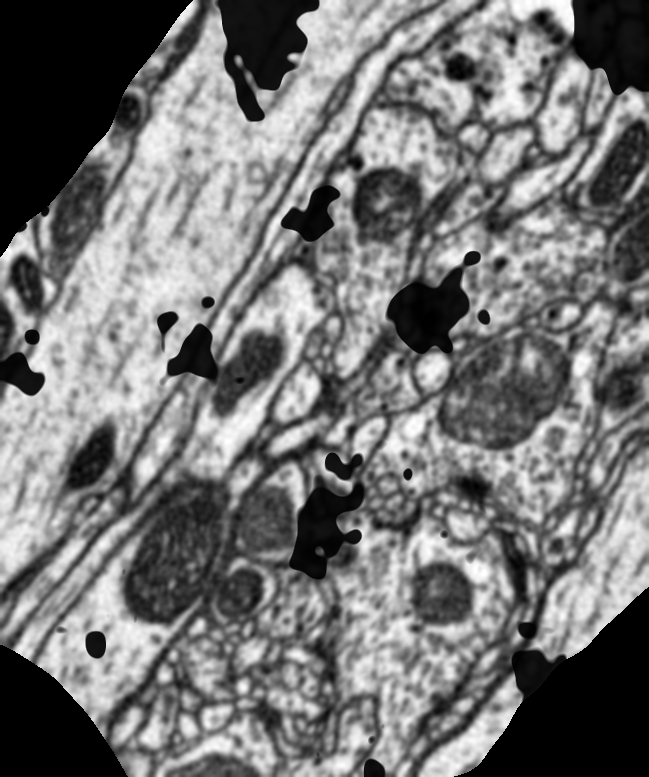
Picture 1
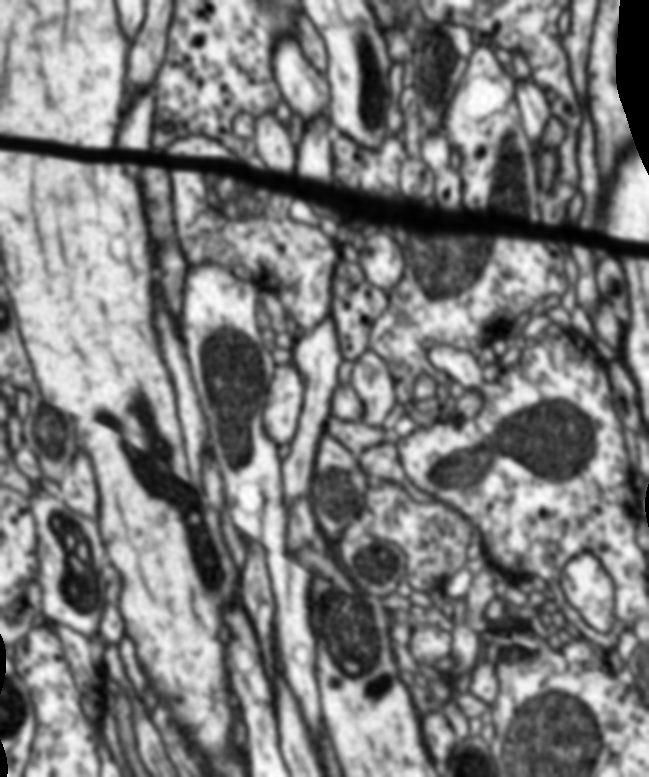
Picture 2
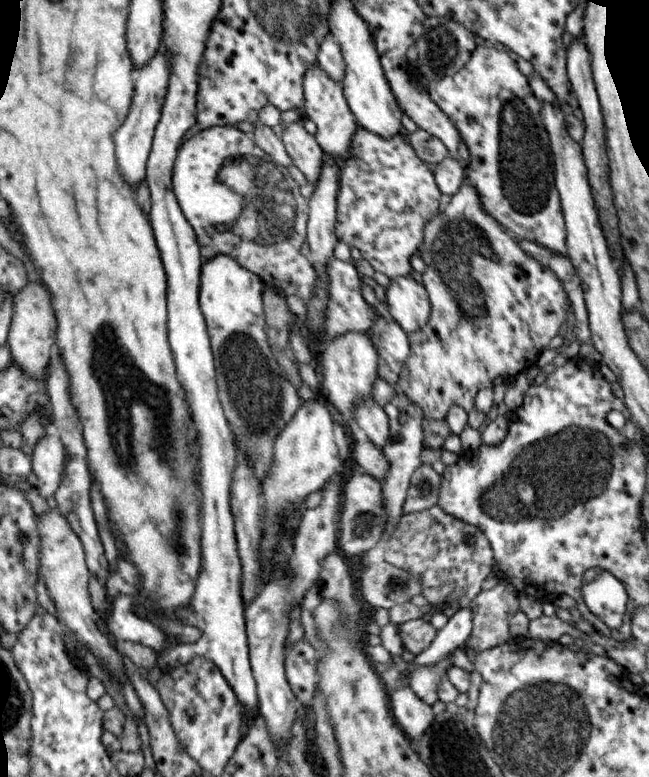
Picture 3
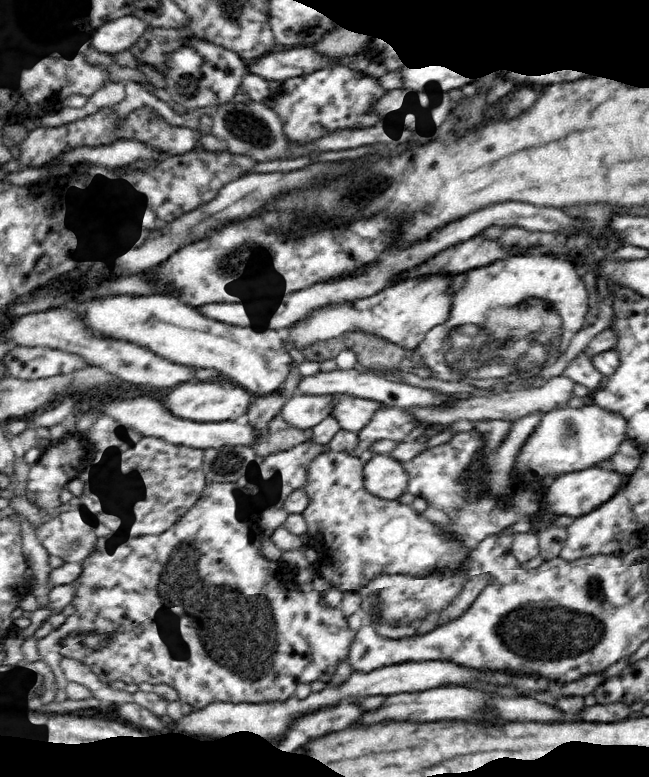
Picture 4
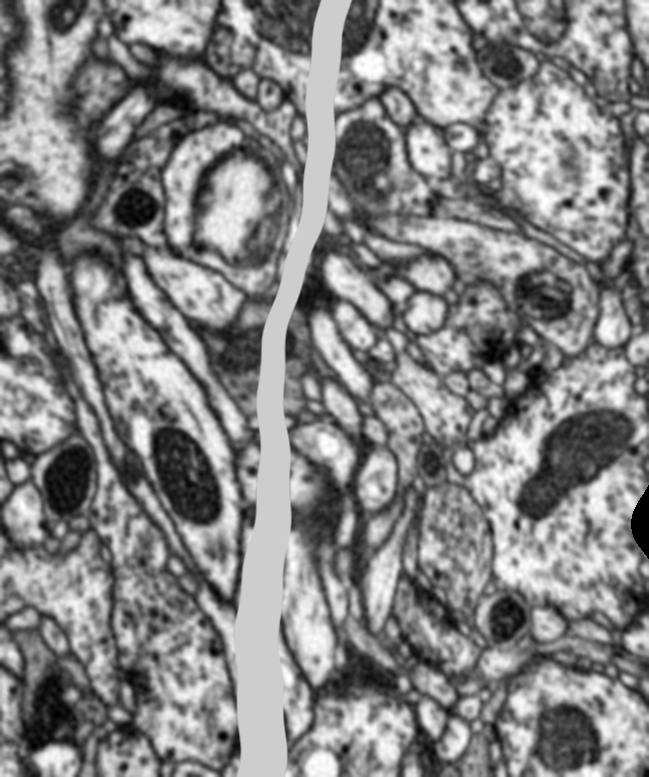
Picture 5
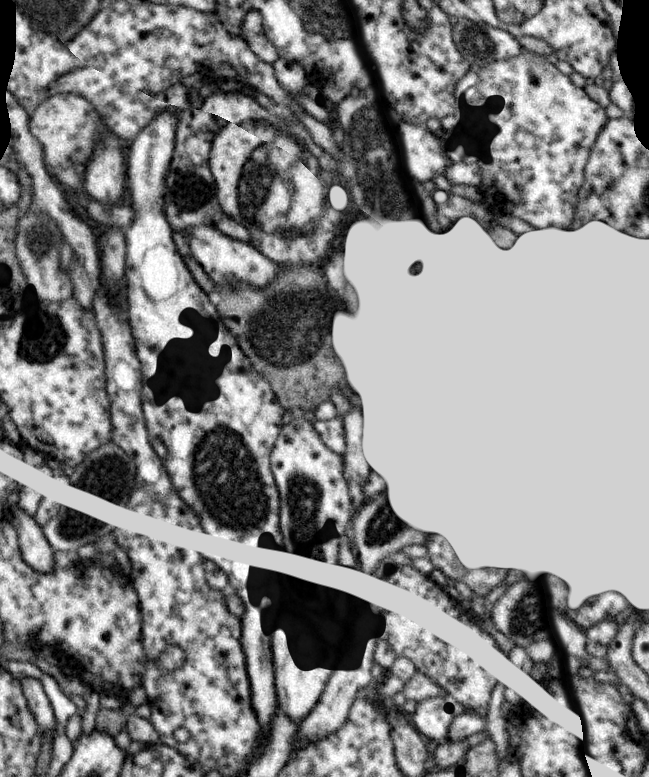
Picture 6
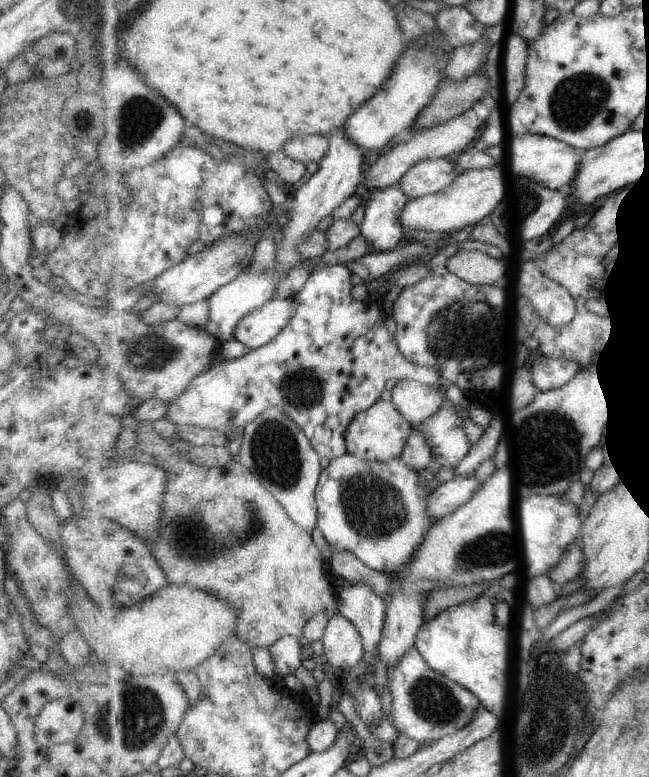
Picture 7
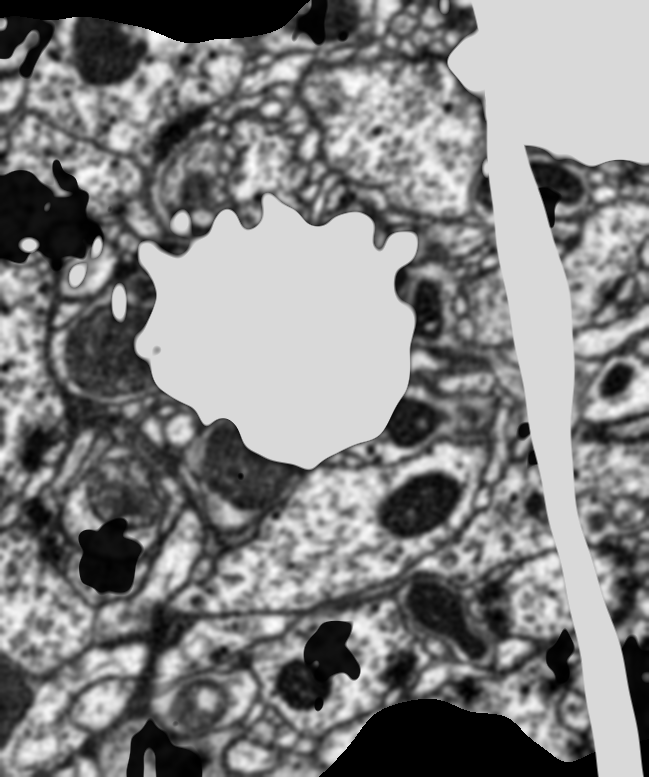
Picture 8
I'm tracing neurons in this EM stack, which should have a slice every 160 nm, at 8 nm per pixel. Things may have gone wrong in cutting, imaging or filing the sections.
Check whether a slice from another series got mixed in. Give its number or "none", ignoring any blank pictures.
7

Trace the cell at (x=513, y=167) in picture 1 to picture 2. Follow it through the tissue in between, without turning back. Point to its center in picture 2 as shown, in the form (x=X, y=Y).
(x=273, y=140)

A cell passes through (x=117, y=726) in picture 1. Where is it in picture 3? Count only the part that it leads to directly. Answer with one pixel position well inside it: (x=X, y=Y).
(x=414, y=716)

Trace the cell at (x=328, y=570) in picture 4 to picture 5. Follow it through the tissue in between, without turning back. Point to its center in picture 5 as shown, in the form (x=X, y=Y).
(x=479, y=331)

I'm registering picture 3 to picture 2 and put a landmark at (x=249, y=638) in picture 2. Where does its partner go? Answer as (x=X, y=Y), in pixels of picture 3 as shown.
(x=230, y=636)

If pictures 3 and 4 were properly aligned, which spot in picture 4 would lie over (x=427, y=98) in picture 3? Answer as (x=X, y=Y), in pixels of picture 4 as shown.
(x=606, y=542)

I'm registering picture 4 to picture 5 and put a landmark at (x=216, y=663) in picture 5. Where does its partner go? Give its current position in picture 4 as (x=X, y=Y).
(x=44, y=271)

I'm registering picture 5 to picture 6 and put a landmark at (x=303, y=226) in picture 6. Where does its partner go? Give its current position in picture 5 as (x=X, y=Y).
(x=254, y=247)

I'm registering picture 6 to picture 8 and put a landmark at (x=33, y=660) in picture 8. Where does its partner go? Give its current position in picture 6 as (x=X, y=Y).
(x=91, y=53)

